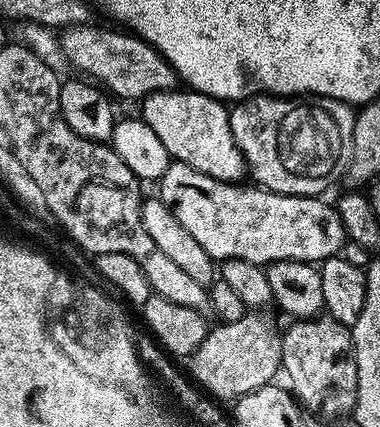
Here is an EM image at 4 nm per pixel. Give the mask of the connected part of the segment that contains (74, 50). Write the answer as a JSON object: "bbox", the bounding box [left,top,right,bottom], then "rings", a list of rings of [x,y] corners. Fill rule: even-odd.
{"bbox":[58,22,176,102],"rings":[[[93,22],[72,24],[58,33],[64,61],[98,82],[112,97],[141,102],[154,92],[170,92],[176,87],[173,66],[149,42],[126,30],[97,28]],[[119,31],[119,32],[114,32]]]}

